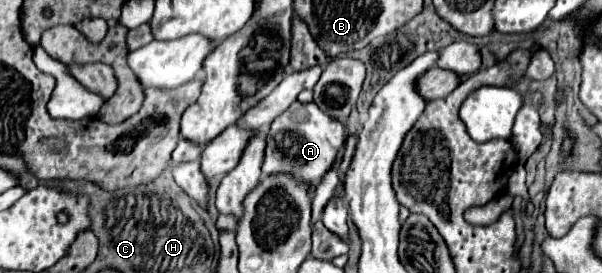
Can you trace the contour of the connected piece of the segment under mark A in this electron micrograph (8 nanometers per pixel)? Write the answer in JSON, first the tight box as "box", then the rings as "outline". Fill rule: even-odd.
{"box":[262,100,344,192],"outline":[[[296,100],[272,122],[266,142],[268,146],[262,172],[264,174],[292,172],[300,180],[308,180],[310,190],[314,192],[322,174],[332,166],[332,162],[336,160],[338,152],[344,146],[344,126],[338,120],[324,114],[314,102],[302,104]]]}

